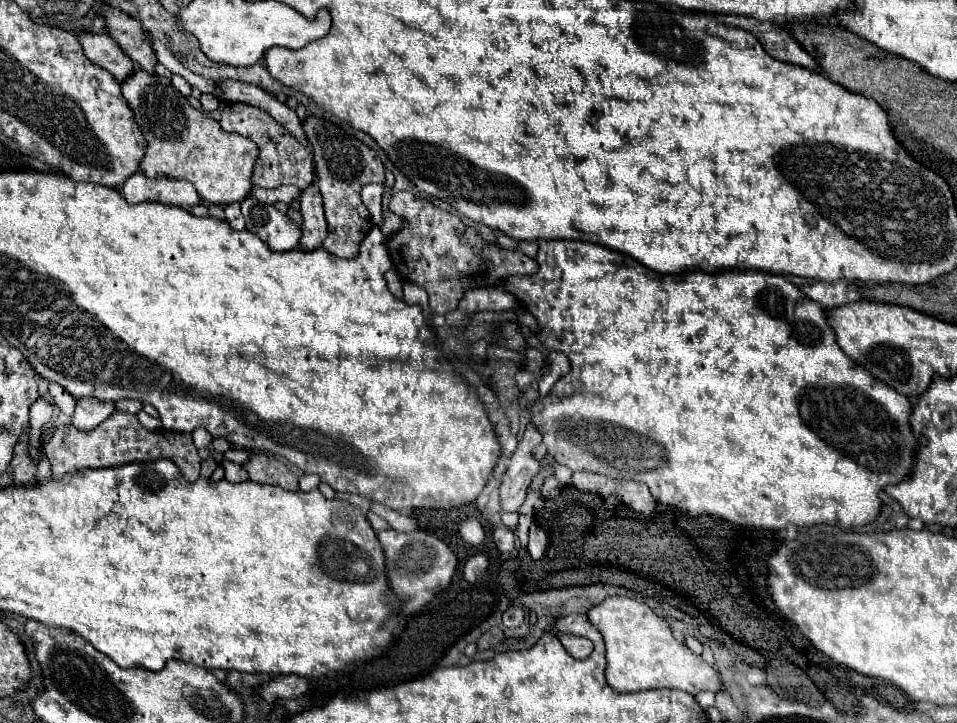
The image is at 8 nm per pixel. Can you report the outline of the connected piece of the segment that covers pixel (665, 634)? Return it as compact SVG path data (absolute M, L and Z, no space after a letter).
M605 598L587 612L591 626L605 642L605 678L615 692L639 692L651 688L677 688L689 694L701 690L717 692L721 688L717 672L695 656L685 644L679 644L667 622L653 614L647 604L631 598Z

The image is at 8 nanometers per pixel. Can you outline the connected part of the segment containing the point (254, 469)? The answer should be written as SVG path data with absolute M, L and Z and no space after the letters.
M253 454L251 460L243 464L243 468L249 472L249 478L253 482L275 484L285 490L299 490L297 476L283 462L269 458L265 454Z

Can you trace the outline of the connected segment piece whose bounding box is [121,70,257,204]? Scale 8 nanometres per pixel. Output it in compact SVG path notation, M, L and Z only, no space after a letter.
M133 70L133 74L121 82L121 94L147 140L145 156L139 164L141 174L149 178L167 176L189 180L197 194L213 204L241 202L249 194L253 160L257 158L257 146L251 140L221 130L219 122L209 114L195 110L167 76Z

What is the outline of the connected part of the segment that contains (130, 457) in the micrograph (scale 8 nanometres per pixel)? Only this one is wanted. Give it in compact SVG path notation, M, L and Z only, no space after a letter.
M113 412L113 416L101 422L97 428L85 432L75 426L59 426L53 436L43 444L43 452L51 460L53 478L61 478L67 472L75 472L81 468L107 468L107 466L123 466L131 462L153 462L153 460L173 460L181 474L195 482L199 478L199 452L193 444L193 436L189 432L173 432L173 430L155 430L149 432L143 428L133 414Z

